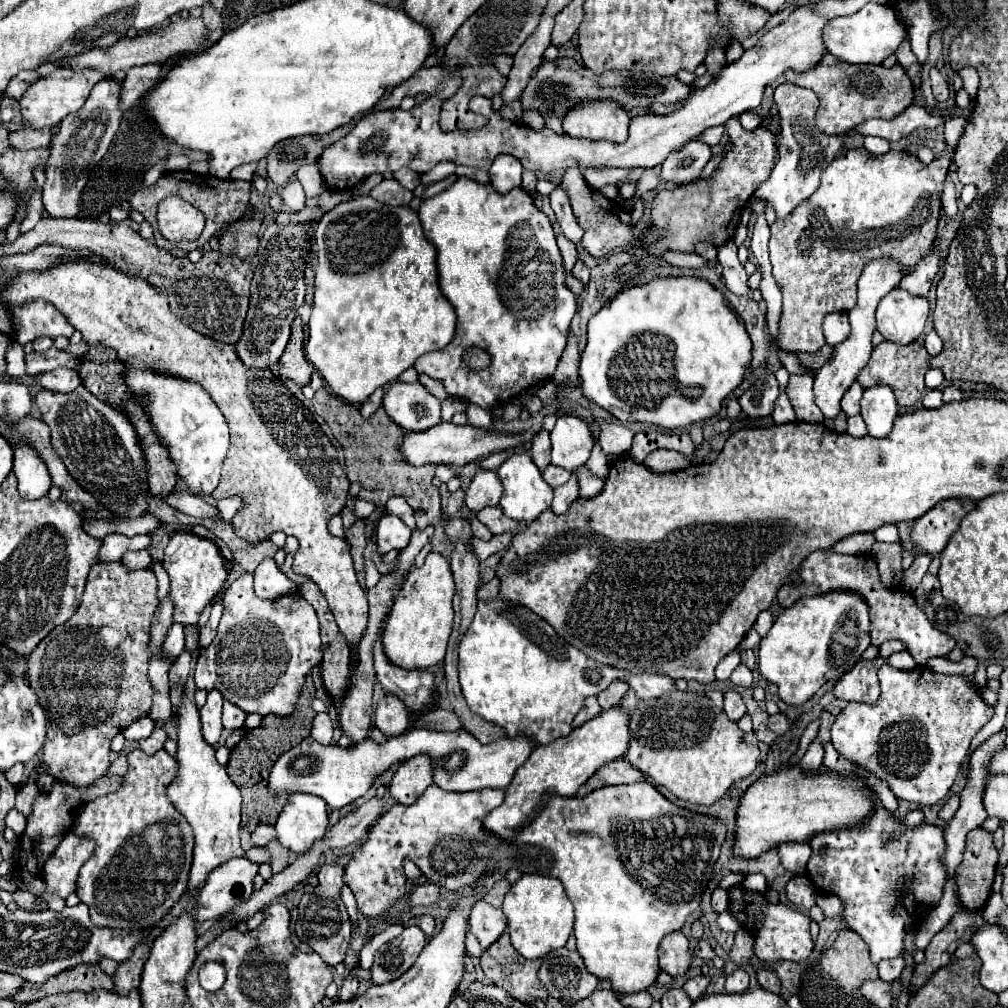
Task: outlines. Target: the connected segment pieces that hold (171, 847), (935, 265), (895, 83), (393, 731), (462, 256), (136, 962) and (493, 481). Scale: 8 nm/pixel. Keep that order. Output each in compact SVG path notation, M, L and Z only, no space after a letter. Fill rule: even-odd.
M136 749L128 753L130 769L124 775L124 783L116 793L94 799L92 803L82 807L74 821L74 831L78 835L90 835L96 841L96 849L90 859L82 865L78 875L78 897L82 903L90 907L90 919L94 925L106 927L150 927L154 921L162 921L162 917L170 911L170 905L182 897L188 885L192 855L194 855L194 831L184 815L172 805L166 797L168 785L174 781L178 773L178 763L164 749L154 755L146 755Z
M940 237L934 239L934 243L930 245L926 257L922 257L914 265L914 269L902 277L900 287L906 289L908 293L926 297L930 287L932 287L932 281L934 281L938 269L940 269Z
M828 53L816 69L810 69L806 73L786 71L786 79L790 83L812 89L818 95L820 107L816 125L826 135L846 135L850 129L874 117L894 119L904 113L906 107L910 107L914 101L914 85L900 65L892 69L886 69L882 65L852 65L838 61Z
M394 695L382 697L376 703L376 709L374 709L374 725L386 737L406 733L406 729L410 727L410 719L408 719L408 711L402 705L402 701L398 697L394 697Z
M458 177L448 189L444 189L442 193L438 193L438 195L422 201L422 205L418 209L418 217L420 217L420 223L422 223L422 229L424 229L424 237L436 247L436 267L438 267L440 291L446 295L446 299L456 309L458 323L456 323L456 335L454 335L454 339L442 351L432 351L432 353L426 353L426 355L418 357L416 363L414 363L414 369L418 373L426 373L428 377L440 381L450 397L458 397L458 399L476 403L476 405L480 405L482 409L488 409L488 411L492 411L498 403L512 401L518 393L522 393L530 385L536 385L536 383L542 383L542 381L552 379L554 369L558 365L558 359L560 359L560 355L562 355L562 351L566 347L566 337L568 337L570 321L576 315L576 295L564 285L566 273L564 273L564 267L562 267L562 257L560 257L560 251L558 251L558 245L556 245L556 235L554 235L552 223L534 205L532 197L524 189L520 189L520 187L516 187L508 195L500 195L500 193L494 191L494 187L490 183L488 185L480 185L480 183L476 183L476 181L468 179L468 177ZM472 347L478 347L478 349L482 349L482 351L486 351L490 355L490 365L488 367L484 367L484 369L470 369L470 367L466 367L462 363L464 353L468 349L472 349Z
M138 945L138 949L134 949L134 955L126 963L120 963L114 975L114 985L120 995L128 995L130 991L138 989L142 967L148 959L148 953L150 953L148 945Z
M480 469L476 473L476 477L472 479L470 487L466 489L464 501L466 501L466 507L470 511L478 513L480 509L484 509L488 505L498 505L500 495L502 495L502 485L498 481L496 471Z

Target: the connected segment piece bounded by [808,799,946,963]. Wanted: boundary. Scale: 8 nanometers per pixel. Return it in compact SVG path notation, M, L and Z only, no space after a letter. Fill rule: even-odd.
M878 801L872 817L854 829L842 829L834 833L820 833L810 839L812 859L808 861L808 873L814 885L822 893L834 893L846 901L844 919L870 945L870 959L880 963L882 959L902 957L902 945L908 925L916 925L920 915L916 903L928 903L936 907L942 897L946 881L940 857L944 853L944 829L936 825L918 825L904 829L902 837L892 843L884 843L886 835L904 827L892 813ZM906 893L912 893L912 905L904 905Z

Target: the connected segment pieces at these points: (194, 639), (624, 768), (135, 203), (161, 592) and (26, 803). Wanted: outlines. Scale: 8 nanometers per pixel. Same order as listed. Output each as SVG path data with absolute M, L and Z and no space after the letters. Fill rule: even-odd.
M194 625L186 627L186 651L194 653L198 649L198 629Z
M624 757L620 759L614 759L606 765L602 765L602 769L598 769L598 773L594 773L584 785L582 789L578 791L578 797L584 797L586 793L592 793L600 787L606 787L606 785L624 785L624 783L636 783L644 779L644 775L634 769Z
M178 171L178 173L166 173L162 175L154 185L150 187L142 187L134 193L134 197L130 199L130 205L134 211L140 211L144 215L144 219L154 227L154 239L156 239L156 245L170 251L170 249L184 249L184 251L192 251L195 249L202 249L208 239L216 233L220 233L226 225L238 221L244 211L246 211L246 205L248 205L248 199L250 199L250 183L248 181L218 181L216 177L212 175L196 175L192 171ZM170 195L178 195L182 197L184 201L190 201L194 207L204 213L206 217L206 227L202 231L202 235L192 242L172 242L168 243L160 233L158 233L158 223L156 223L156 207L158 203L164 199L164 197L170 197Z
M161 563L153 567L153 572L156 573L156 579L158 579L158 605L160 605L170 593L170 577Z
M32 773L30 775L30 781L18 791L16 795L16 809L28 817L30 815L30 809L32 809L32 803L34 803L34 797L36 797L36 779L38 779L38 773Z

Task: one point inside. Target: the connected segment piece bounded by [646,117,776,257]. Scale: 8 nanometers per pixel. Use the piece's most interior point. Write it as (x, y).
(709, 210)

